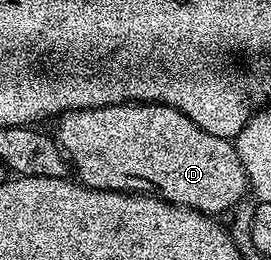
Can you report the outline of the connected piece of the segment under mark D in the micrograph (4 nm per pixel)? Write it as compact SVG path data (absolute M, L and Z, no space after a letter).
M138 102L62 112L55 124L57 144L75 169L76 179L88 188L157 196L211 217L236 209L247 196L245 187L251 178L243 170L236 143L207 134L166 104Z

